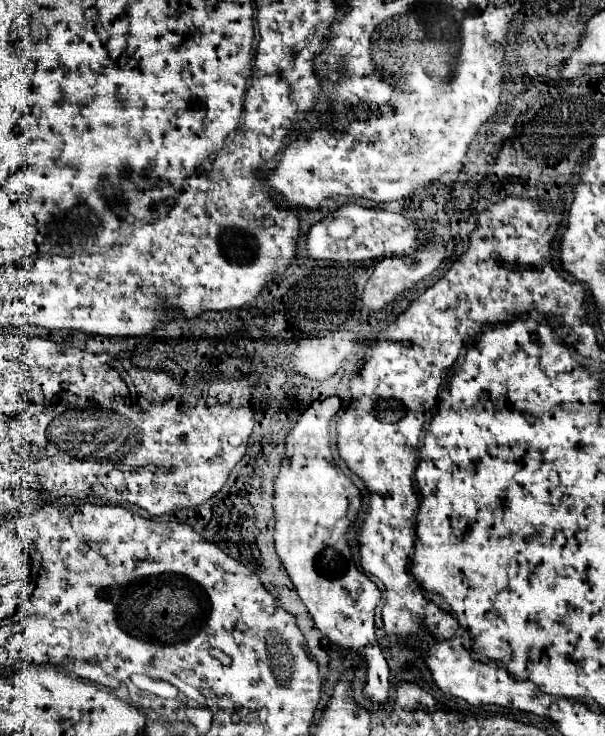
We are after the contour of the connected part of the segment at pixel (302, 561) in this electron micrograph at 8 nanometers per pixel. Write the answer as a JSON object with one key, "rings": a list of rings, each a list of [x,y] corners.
{"rings":[[[337,396],[315,400],[287,436],[283,466],[275,478],[275,550],[315,626],[333,644],[353,648],[365,656],[367,684],[363,692],[375,704],[383,704],[389,696],[389,666],[379,648],[373,622],[381,592],[357,570],[347,538],[361,510],[361,492],[335,464],[329,438],[329,424],[341,410],[341,402]]]}

